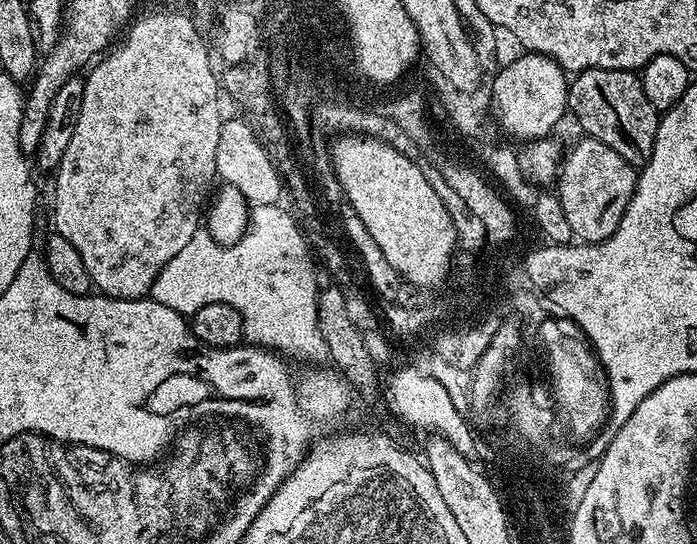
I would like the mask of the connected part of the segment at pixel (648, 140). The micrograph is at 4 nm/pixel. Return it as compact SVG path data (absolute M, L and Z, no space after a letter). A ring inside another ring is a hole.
M591 68L575 73L568 85L568 112L580 123L584 136L592 136L598 142L606 142L610 150L622 154L622 158L626 158L626 162L633 164L637 170L650 162L661 113L654 106L650 106L650 98L646 98L646 90L642 90L642 82L635 71Z

